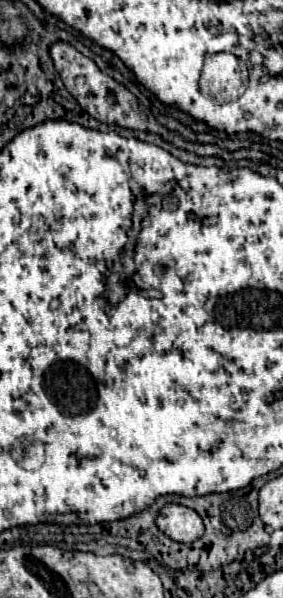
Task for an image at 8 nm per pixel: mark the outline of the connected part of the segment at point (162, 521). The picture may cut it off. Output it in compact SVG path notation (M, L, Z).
M166 504L156 518L158 528L172 540L190 544L204 534L202 518L182 504Z

